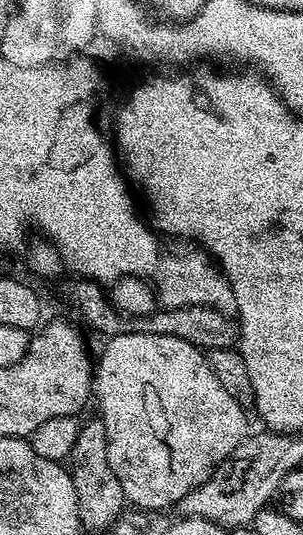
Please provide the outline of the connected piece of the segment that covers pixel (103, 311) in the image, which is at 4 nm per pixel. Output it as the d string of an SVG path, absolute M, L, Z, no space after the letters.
M77 278L76 283L68 287L68 295L76 302L78 310L84 314L84 319L96 331L101 331L104 337L113 335L126 335L130 331L145 331L155 335L173 335L182 337L184 341L190 341L201 349L219 349L232 347L238 339L238 327L232 323L227 314L222 311L215 311L213 307L179 307L173 311L157 309L151 315L143 317L129 317L118 310L117 304L106 294L101 284L90 280Z

